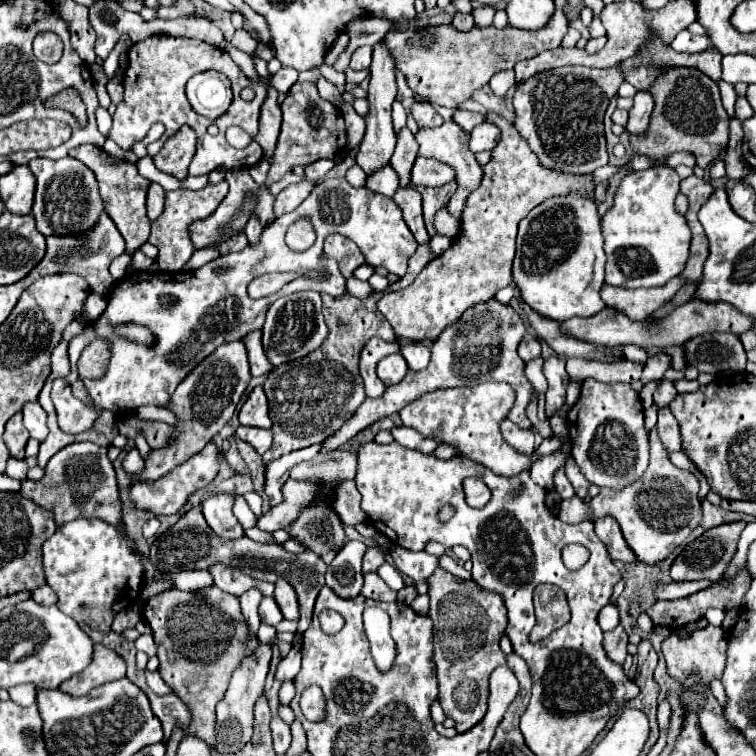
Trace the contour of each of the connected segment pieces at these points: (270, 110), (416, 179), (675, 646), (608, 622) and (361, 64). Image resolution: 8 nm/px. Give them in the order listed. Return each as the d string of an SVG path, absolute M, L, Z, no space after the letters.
M268 84L268 96L264 100L264 106L260 108L260 132L256 136L256 142L262 146L266 156L274 154L280 134L280 122L282 122L282 112L278 106L278 92Z
M416 158L412 168L412 186L444 186L446 182L454 180L452 168L444 166L442 162L436 162L432 158Z
M716 626L698 630L690 638L684 638L684 640L678 638L676 634L670 634L662 642L662 652L666 658L666 672L668 672L668 676L676 678L680 684L684 684L684 680L690 674L698 674L700 682L708 686L712 680L722 678L722 672L726 666L726 648L728 648L728 634Z
M614 604L604 606L604 610L600 610L598 624L600 624L600 628L602 628L604 632L614 630L614 628L620 624L620 614L618 614L618 608L616 608Z
M360 46L354 54L352 54L352 62L350 68L354 70L366 70L372 62L372 46Z

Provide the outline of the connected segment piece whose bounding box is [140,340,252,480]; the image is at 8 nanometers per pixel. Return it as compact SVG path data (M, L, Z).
M228 342L224 346L218 346L208 358L204 358L176 388L172 402L168 410L172 410L178 416L176 434L178 440L162 450L152 450L146 458L146 468L140 474L144 480L156 480L162 478L162 474L168 474L168 470L174 470L180 466L180 462L188 460L192 454L198 454L234 416L236 404L240 402L240 396L248 388L250 382L250 366L246 356L244 342Z

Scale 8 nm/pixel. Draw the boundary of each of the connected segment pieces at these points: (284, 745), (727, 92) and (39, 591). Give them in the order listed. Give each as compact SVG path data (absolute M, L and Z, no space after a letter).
M274 716L272 722L270 722L270 728L272 728L272 738L274 738L274 750L276 754L286 754L288 746L290 746L290 726L280 718L280 716Z
M723 80L718 82L718 86L724 109L729 115L729 118L732 118L735 115L735 103L737 100L737 94L735 92L734 86Z
M46 584L46 586L40 586L34 590L34 600L38 604L44 604L44 606L54 606L56 604L56 594L52 592L52 588Z

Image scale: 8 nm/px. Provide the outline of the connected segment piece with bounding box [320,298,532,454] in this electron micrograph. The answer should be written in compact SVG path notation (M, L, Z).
M496 298L470 306L468 310L464 310L460 320L456 320L452 326L444 328L442 334L434 340L432 360L424 370L408 372L406 378L402 382L398 382L396 386L386 386L386 390L380 398L372 398L372 400L366 398L362 402L360 410L356 410L356 414L344 426L322 442L320 452L328 454L332 450L338 450L342 444L346 444L350 438L354 438L358 432L362 432L376 420L386 418L394 412L400 412L406 404L414 402L416 398L420 398L426 392L434 392L440 388L452 388L452 386L474 386L474 384L488 382L488 380L512 384L512 388L516 390L516 402L514 402L508 418L522 428L532 428L532 422L526 416L526 406L532 396L532 384L528 382L528 378L524 374L524 360L516 352L524 334L526 334L526 326L512 306L500 304Z

